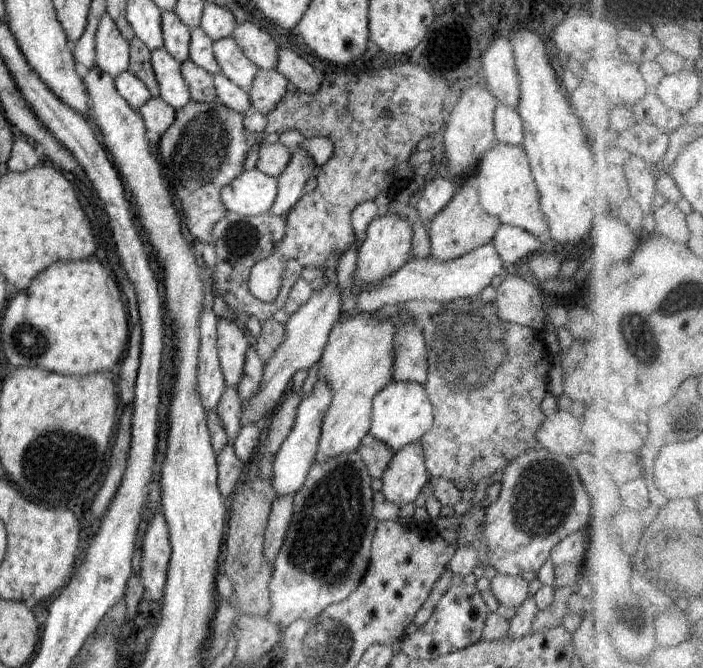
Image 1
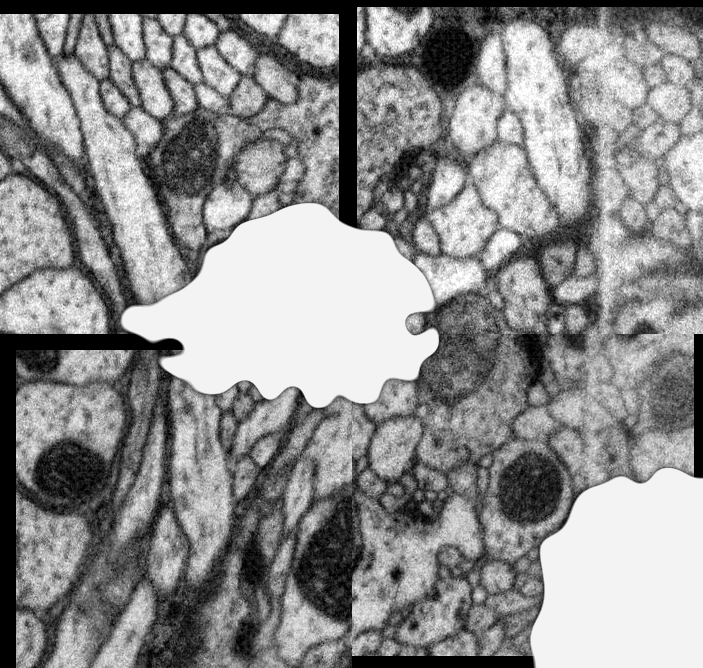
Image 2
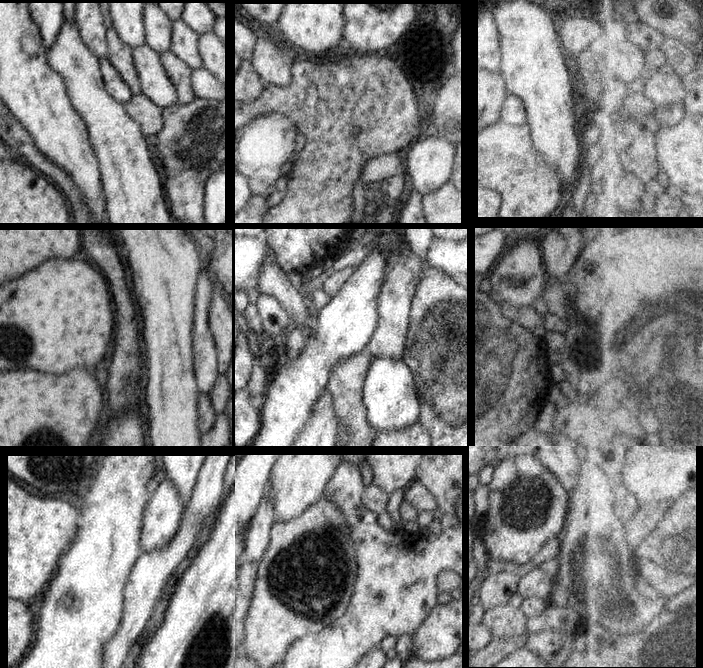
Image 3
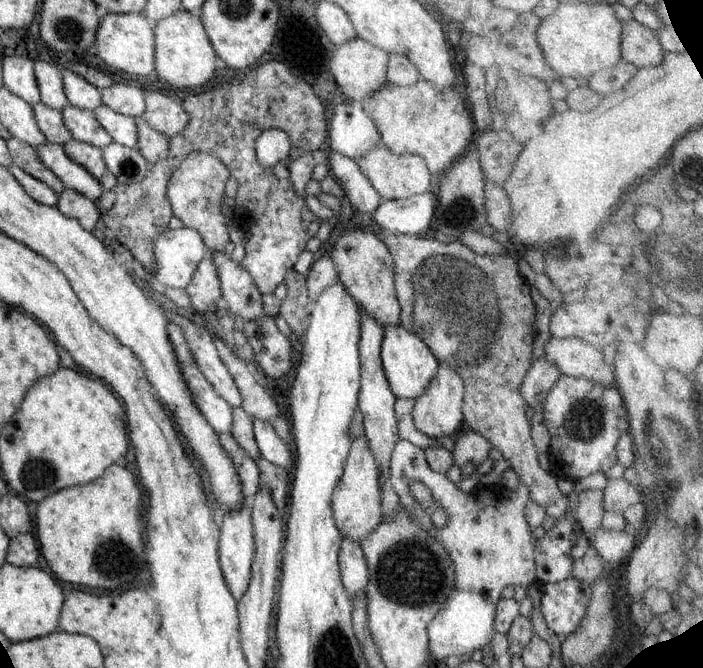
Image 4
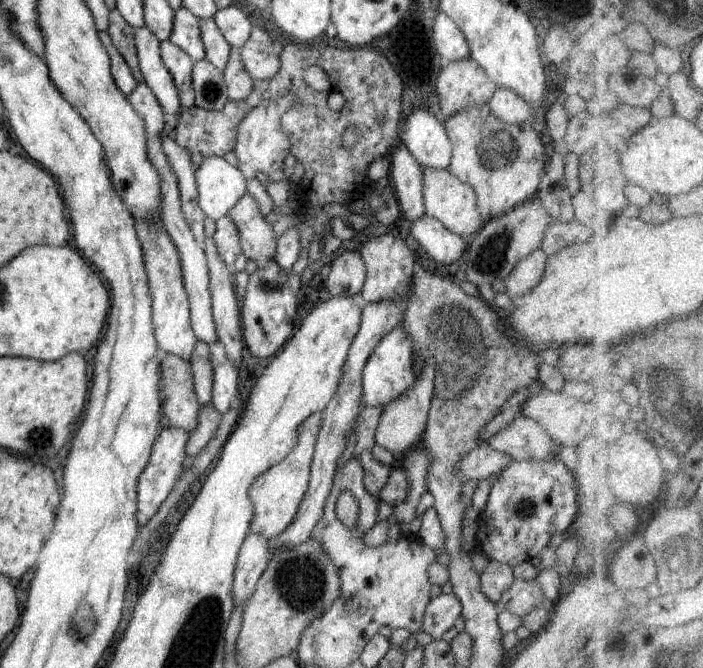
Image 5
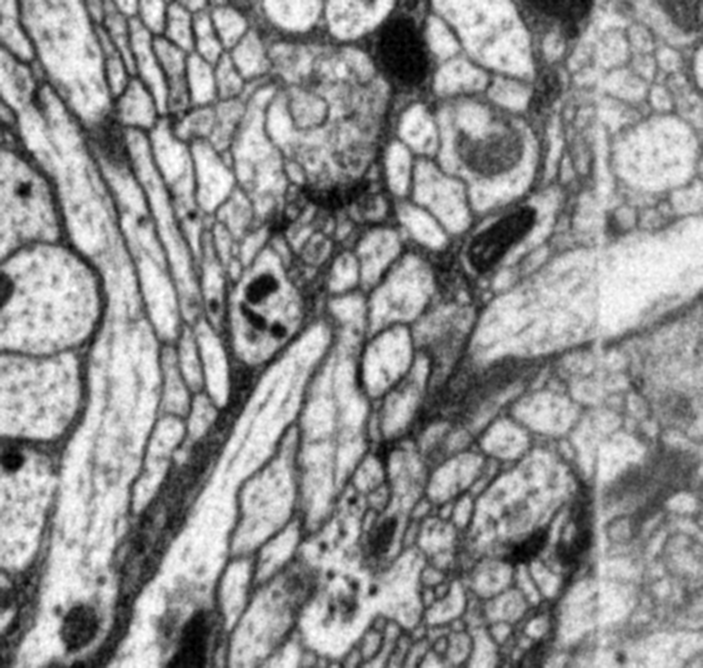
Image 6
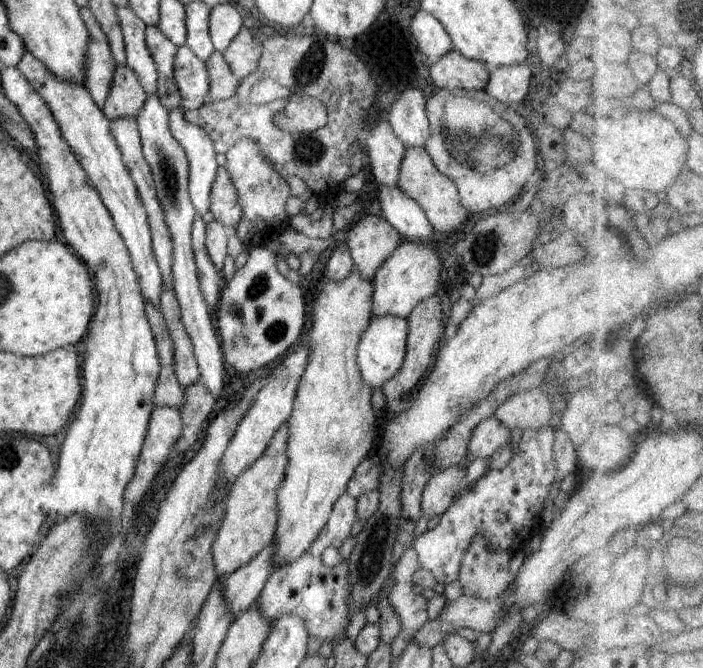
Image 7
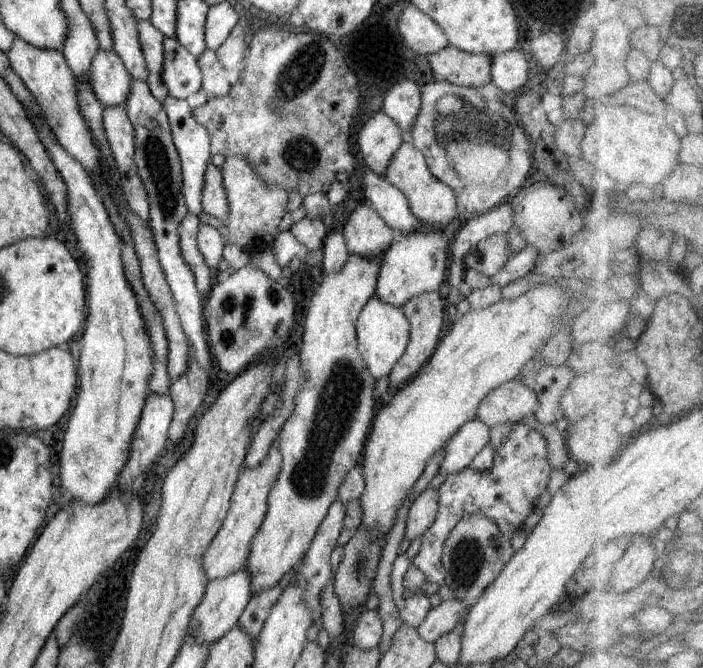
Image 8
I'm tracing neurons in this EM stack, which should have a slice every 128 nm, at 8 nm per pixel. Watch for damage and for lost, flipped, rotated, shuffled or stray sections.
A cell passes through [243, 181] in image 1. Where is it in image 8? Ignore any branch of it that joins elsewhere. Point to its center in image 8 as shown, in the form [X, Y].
[192, 141]

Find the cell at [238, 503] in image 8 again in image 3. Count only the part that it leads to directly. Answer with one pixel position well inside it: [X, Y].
[302, 473]

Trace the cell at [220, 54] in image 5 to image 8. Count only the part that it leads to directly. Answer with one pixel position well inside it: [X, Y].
[192, 12]

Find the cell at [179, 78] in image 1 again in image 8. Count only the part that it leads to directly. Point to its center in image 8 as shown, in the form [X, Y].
[124, 24]

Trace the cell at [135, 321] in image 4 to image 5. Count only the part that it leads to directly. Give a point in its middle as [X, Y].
[77, 63]

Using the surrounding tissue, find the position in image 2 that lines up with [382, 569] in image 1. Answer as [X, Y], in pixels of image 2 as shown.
[372, 556]

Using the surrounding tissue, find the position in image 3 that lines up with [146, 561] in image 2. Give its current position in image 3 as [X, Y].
[139, 557]

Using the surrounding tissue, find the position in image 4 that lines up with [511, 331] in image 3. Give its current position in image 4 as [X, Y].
[489, 265]

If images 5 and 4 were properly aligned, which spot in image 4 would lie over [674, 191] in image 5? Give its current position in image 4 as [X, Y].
[588, 73]

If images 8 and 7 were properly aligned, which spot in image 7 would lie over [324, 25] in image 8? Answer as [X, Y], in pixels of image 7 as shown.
[324, 25]

